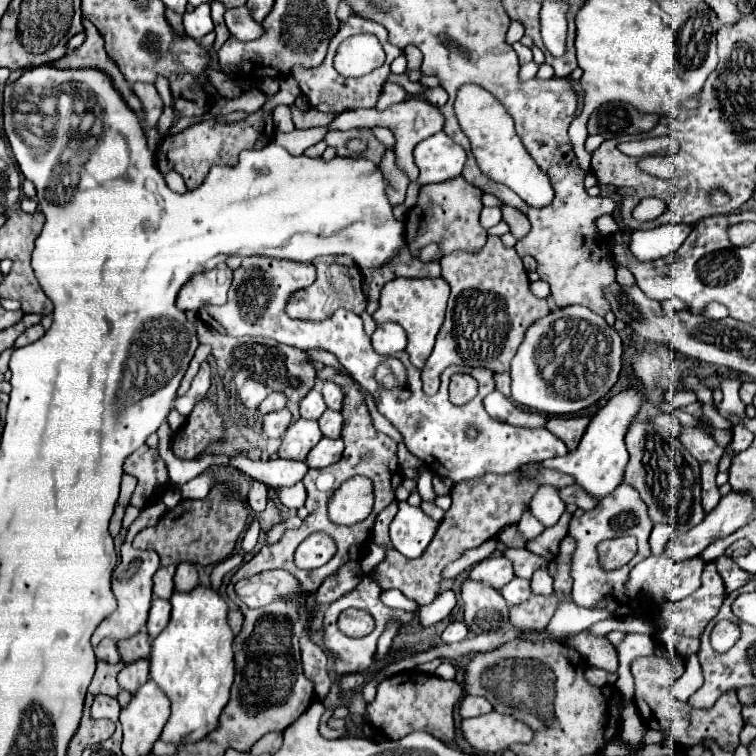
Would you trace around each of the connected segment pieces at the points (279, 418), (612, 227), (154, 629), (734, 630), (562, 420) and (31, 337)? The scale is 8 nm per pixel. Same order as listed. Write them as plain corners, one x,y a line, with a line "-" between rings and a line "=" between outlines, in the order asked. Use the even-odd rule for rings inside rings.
282,409
278,413
266,413
264,415
264,433
270,439
280,439
284,435
284,431
288,429
290,419
292,419
292,415
288,409
=
604,215
602,219
598,219
596,227
598,227
598,231
602,231
602,235
614,235
614,233
618,233
618,229
620,229
618,221
616,221
612,215
=
152,599
152,607
150,607
150,617
148,617
148,633
154,639
166,625
170,619
170,601
164,599
=
722,620
715,625
711,632
710,640
712,647
718,653
724,653
738,641
738,637
740,637
738,627
728,620
=
550,417
546,429
552,431
558,439
562,439
568,451
574,451
588,427
588,417
=
34,325
34,327
26,329
26,331
16,339
16,345
14,345
14,347
24,347
24,345
28,345
28,343
34,343
34,341
38,341
42,335
44,335
44,327
42,327
42,325

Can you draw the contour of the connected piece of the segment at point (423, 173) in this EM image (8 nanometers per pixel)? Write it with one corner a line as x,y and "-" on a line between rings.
438,133
418,143
418,147
414,149
414,163
420,169
420,177
408,187
404,201
406,209
412,209
412,205
416,205
416,195
422,185
442,183
458,177
464,169
466,153
446,133

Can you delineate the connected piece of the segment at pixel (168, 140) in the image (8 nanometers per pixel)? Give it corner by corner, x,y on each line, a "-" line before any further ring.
262,109
256,113
250,113
248,117
244,117
240,121
232,121
232,123
208,119
208,121
200,121
196,125
190,125
176,135
164,137
156,149
156,165
162,173
166,173
168,169
178,171
184,177
186,187
194,189
204,181
212,163
234,165
238,159
238,153
242,149
262,149
272,139
274,139
272,113
264,113

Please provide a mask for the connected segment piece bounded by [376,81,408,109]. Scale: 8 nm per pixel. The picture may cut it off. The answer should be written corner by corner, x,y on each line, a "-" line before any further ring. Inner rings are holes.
388,81
386,85
384,85
384,91
382,91
382,95
380,95
380,99
378,99
378,105
376,105
376,109
380,109
380,107
386,107
386,105
392,105
392,103
396,103
396,101
404,101
408,97
408,93
398,85
398,83
392,83
392,81

